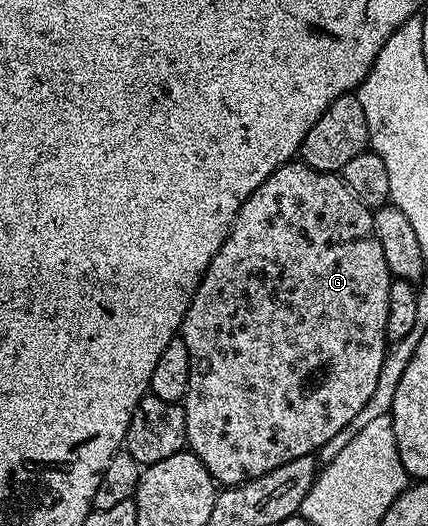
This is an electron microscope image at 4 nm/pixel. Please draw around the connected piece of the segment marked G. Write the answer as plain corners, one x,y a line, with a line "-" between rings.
291,160
287,162
286,165
281,166
279,170
274,170
272,176
268,176
268,180
264,180
264,184
260,184
260,188
256,188
256,192
252,192
252,196
248,196
248,200
244,200
240,212
234,217
233,224
230,225
230,234
224,240
220,252
216,252
212,264
208,264
206,274
202,277
200,284
196,288
194,299
188,308
188,312
184,316
182,329
180,331
180,336
184,340
184,344
190,353
190,379
188,380
188,392
184,399
188,449
191,454
195,454
195,456
202,461
204,468
208,468
208,472
213,476
215,483
221,484
226,488
241,486
243,482
251,482
252,479
264,476
268,472
272,472
276,468
280,468
300,456
308,456
309,454
318,452
321,446
328,445
329,442
373,400
374,393
378,390
378,381
382,378
382,365
386,362
386,346
388,347
388,339
386,337
386,325
388,324
388,288
390,287
391,281
392,275
388,264
384,260
384,248
380,248
380,240
376,240
376,228
374,227
374,216
371,207
365,206
365,204
348,189
345,182
342,181
337,173
325,174
322,170
313,170
311,166
306,165
306,163
301,160

